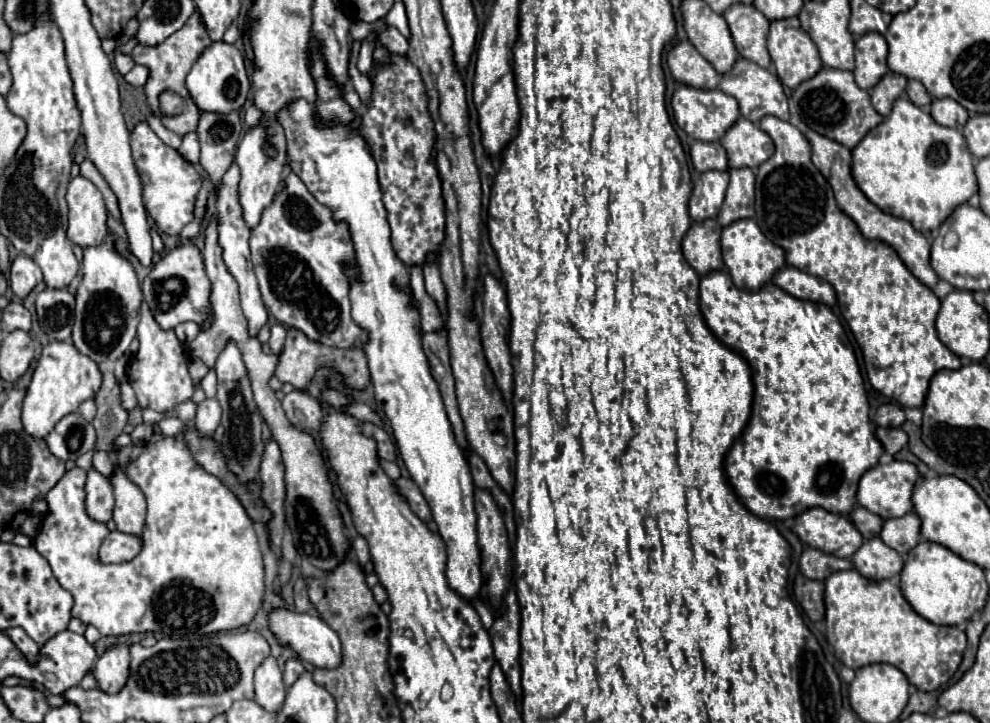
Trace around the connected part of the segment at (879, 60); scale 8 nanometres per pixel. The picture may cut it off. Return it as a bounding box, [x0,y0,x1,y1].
[855,33,887,91]

